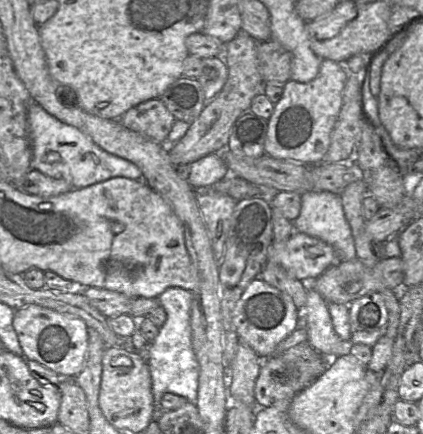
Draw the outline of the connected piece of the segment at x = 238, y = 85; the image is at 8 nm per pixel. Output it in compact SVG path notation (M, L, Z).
M240 31L231 41L224 44L222 58L228 68L228 78L221 91L210 101L206 102L200 115L190 124L187 133L175 144L168 145L170 160L174 166L191 164L192 162L215 152L227 149L230 133L237 119L246 111L250 110L253 98L263 92L264 80L258 69L257 41L247 33Z

